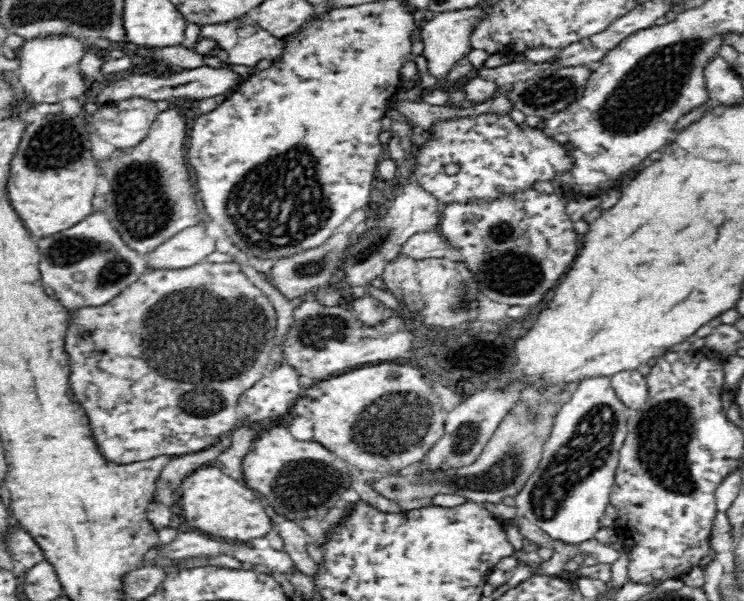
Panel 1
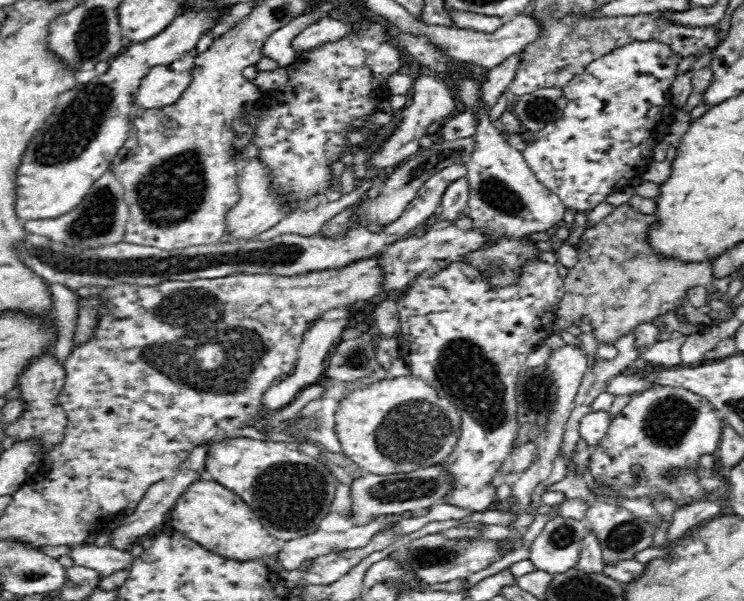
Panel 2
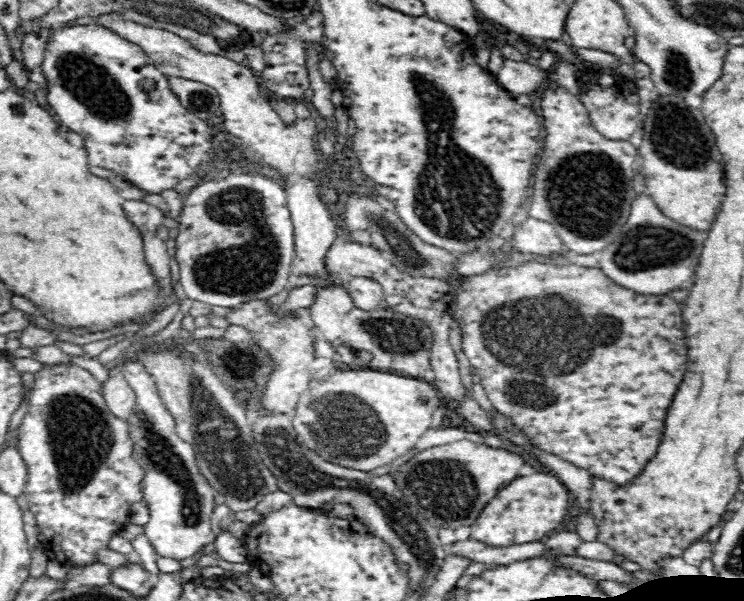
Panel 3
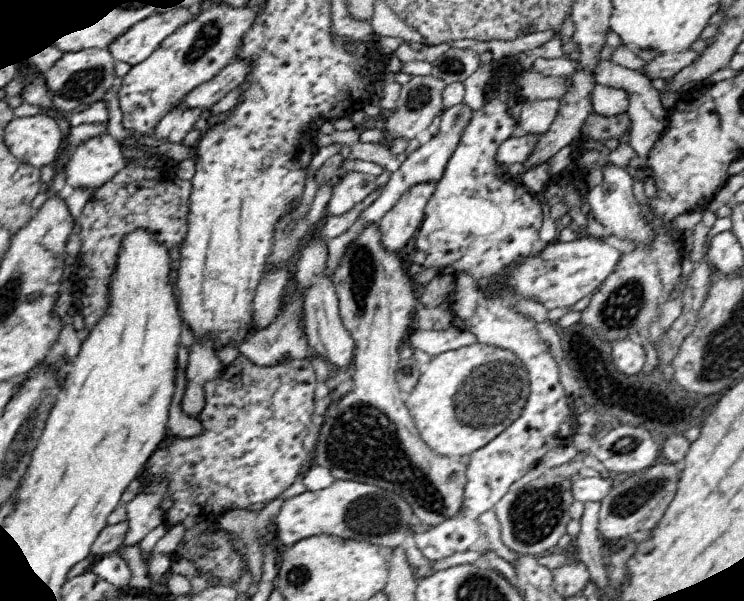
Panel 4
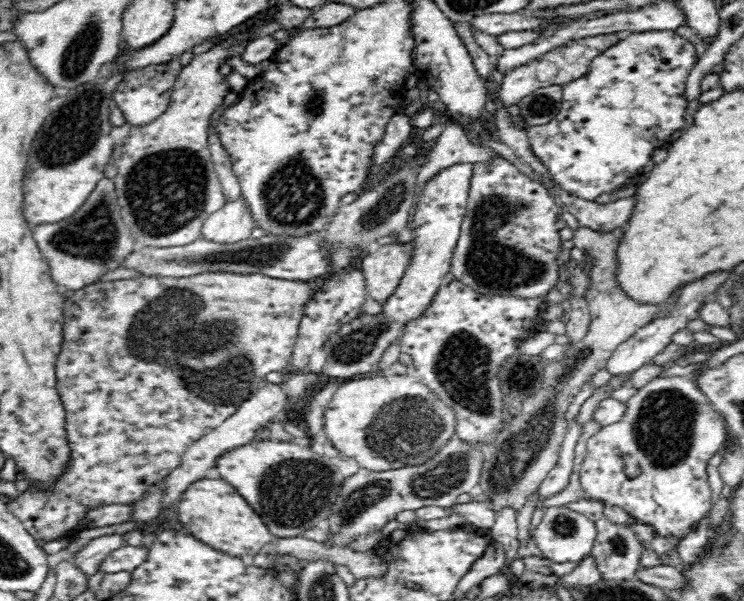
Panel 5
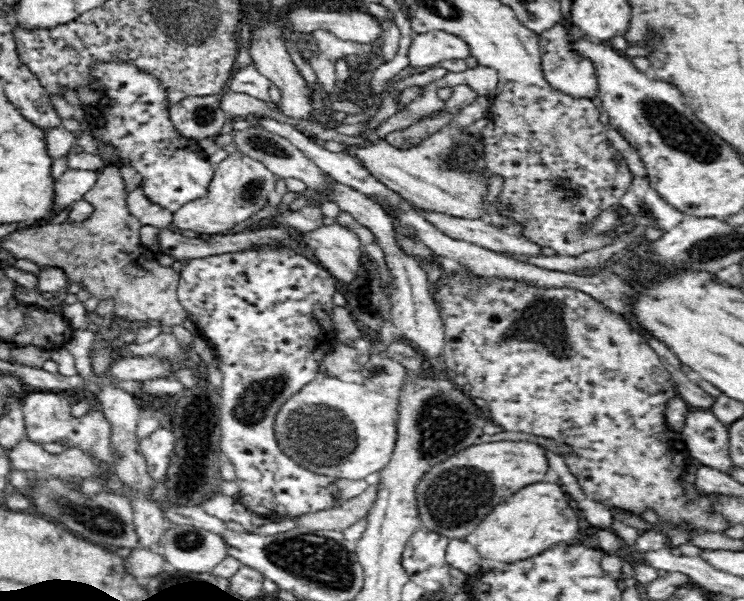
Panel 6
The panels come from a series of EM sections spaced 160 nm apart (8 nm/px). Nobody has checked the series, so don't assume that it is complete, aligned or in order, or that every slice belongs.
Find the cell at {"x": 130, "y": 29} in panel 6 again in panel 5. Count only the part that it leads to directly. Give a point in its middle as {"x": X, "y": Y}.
{"x": 568, "y": 63}

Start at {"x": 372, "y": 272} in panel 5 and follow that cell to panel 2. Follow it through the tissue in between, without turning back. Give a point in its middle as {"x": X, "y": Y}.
{"x": 404, "y": 261}

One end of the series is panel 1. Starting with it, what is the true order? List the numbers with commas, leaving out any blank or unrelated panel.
1, 3, 5, 2, 6, 4

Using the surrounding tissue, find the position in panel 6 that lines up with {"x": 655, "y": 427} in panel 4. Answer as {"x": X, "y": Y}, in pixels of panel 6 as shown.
{"x": 171, "y": 537}

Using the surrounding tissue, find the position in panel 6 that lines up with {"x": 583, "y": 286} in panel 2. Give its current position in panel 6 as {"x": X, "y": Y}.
{"x": 160, "y": 286}

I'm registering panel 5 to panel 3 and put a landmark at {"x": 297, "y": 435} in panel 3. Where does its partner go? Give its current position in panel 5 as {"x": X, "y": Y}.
{"x": 446, "y": 435}

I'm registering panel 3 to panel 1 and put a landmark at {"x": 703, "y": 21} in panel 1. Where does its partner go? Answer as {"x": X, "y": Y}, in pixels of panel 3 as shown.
{"x": 40, "y": 21}

